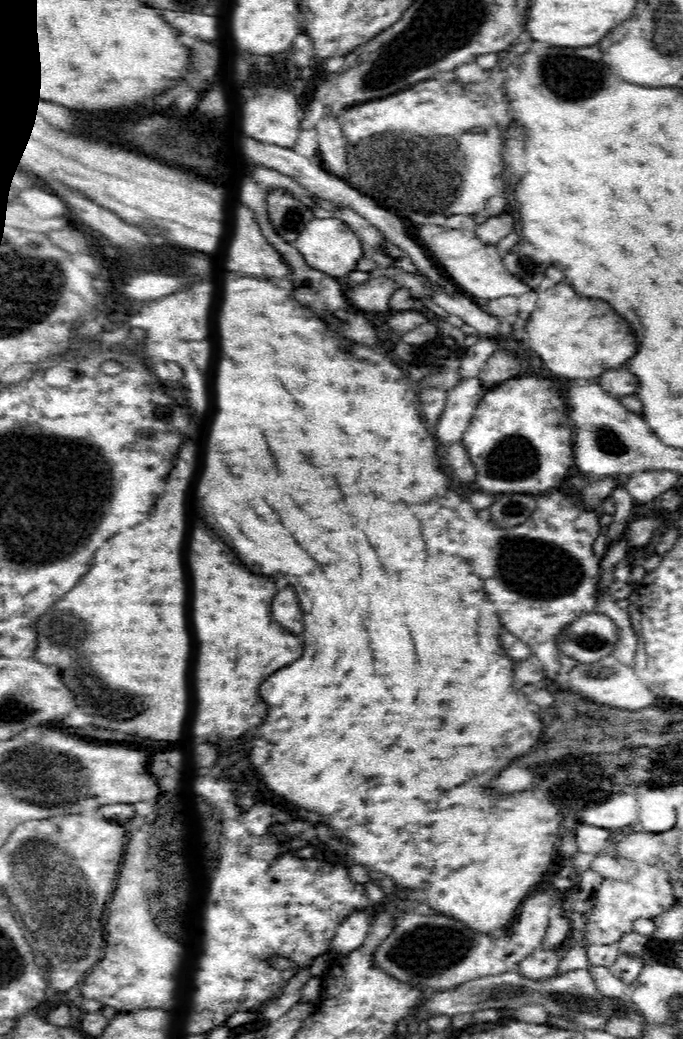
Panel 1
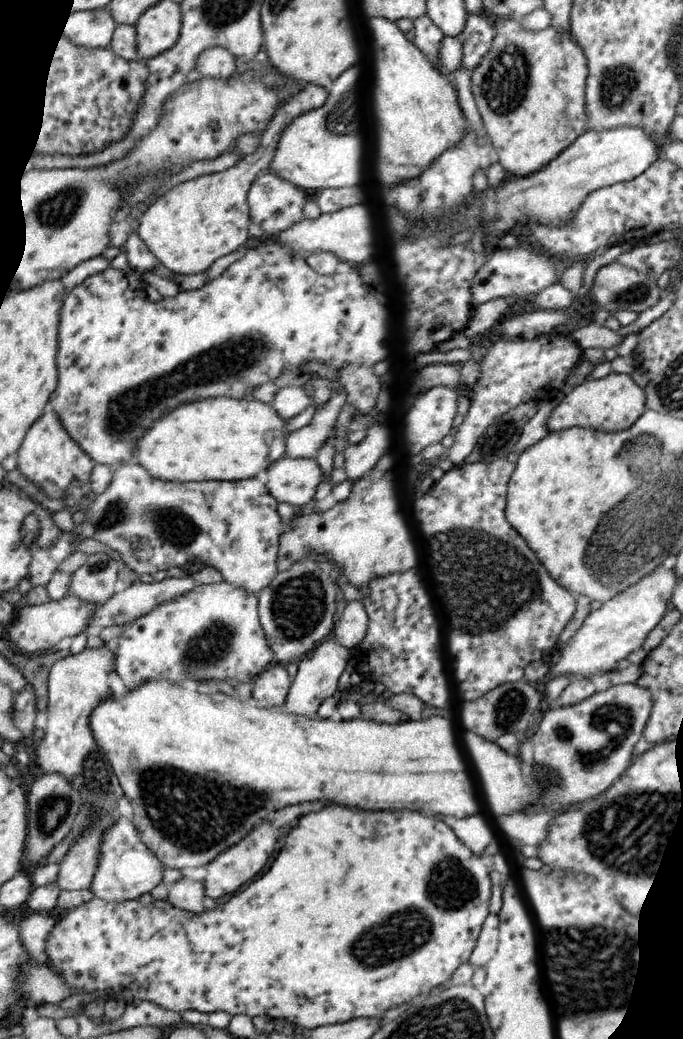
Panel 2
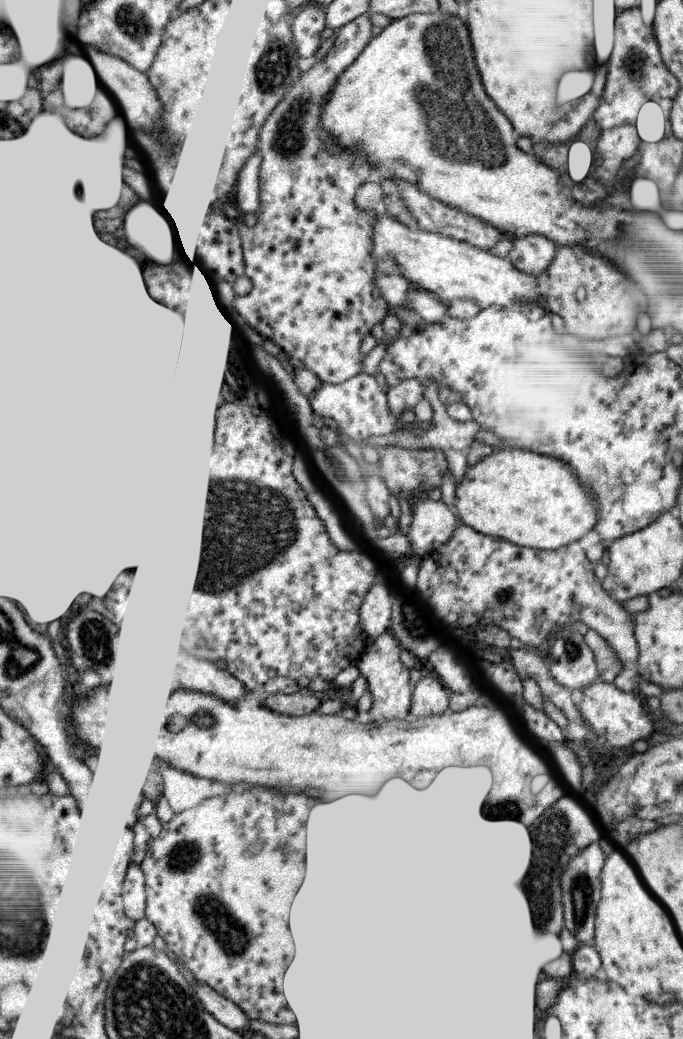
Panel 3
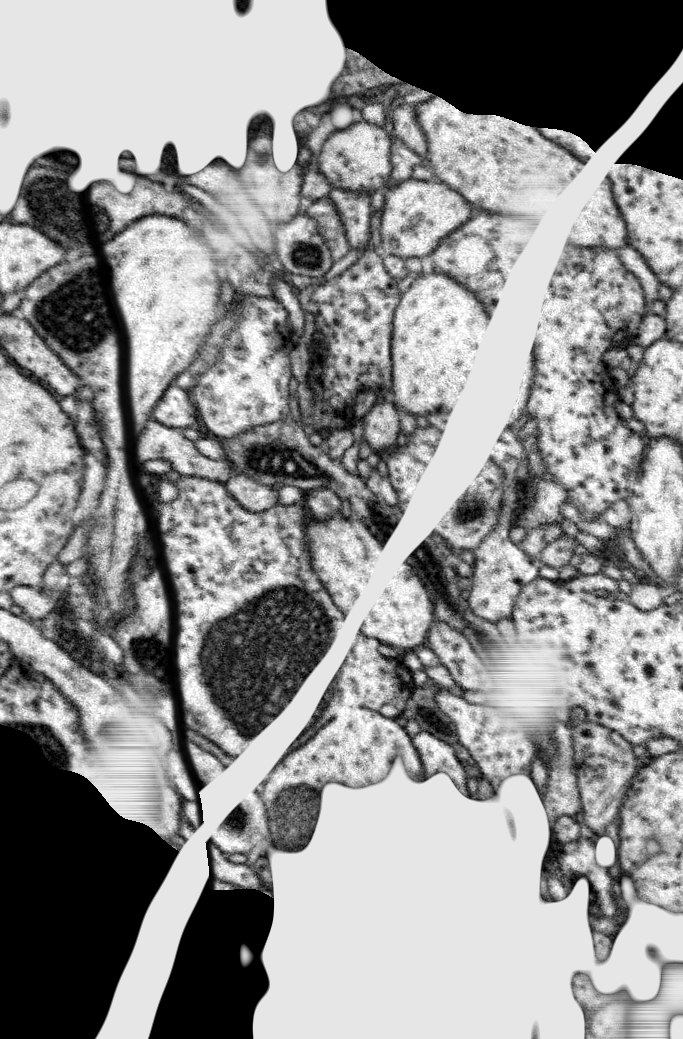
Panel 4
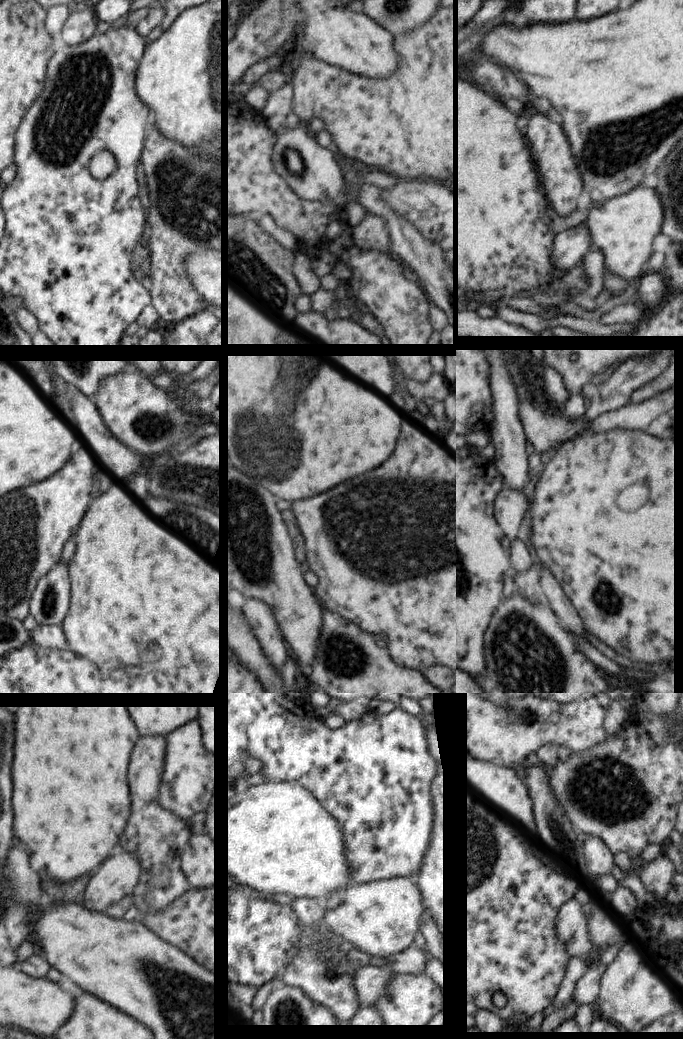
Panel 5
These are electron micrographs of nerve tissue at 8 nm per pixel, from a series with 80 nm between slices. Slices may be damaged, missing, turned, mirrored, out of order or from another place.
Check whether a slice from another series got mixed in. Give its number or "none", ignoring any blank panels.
1

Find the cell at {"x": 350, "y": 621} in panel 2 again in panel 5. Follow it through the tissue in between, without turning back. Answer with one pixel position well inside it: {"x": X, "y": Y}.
{"x": 572, "y": 926}

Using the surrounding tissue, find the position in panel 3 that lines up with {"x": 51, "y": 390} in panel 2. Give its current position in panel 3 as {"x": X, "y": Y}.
{"x": 677, "y": 483}

